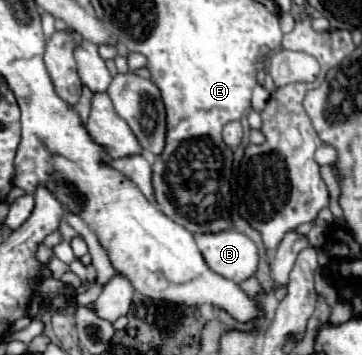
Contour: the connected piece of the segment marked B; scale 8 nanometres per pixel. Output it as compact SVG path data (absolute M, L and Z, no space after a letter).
M220 231L196 235L196 243L218 275L242 283L256 275L258 269L258 247L240 231Z

